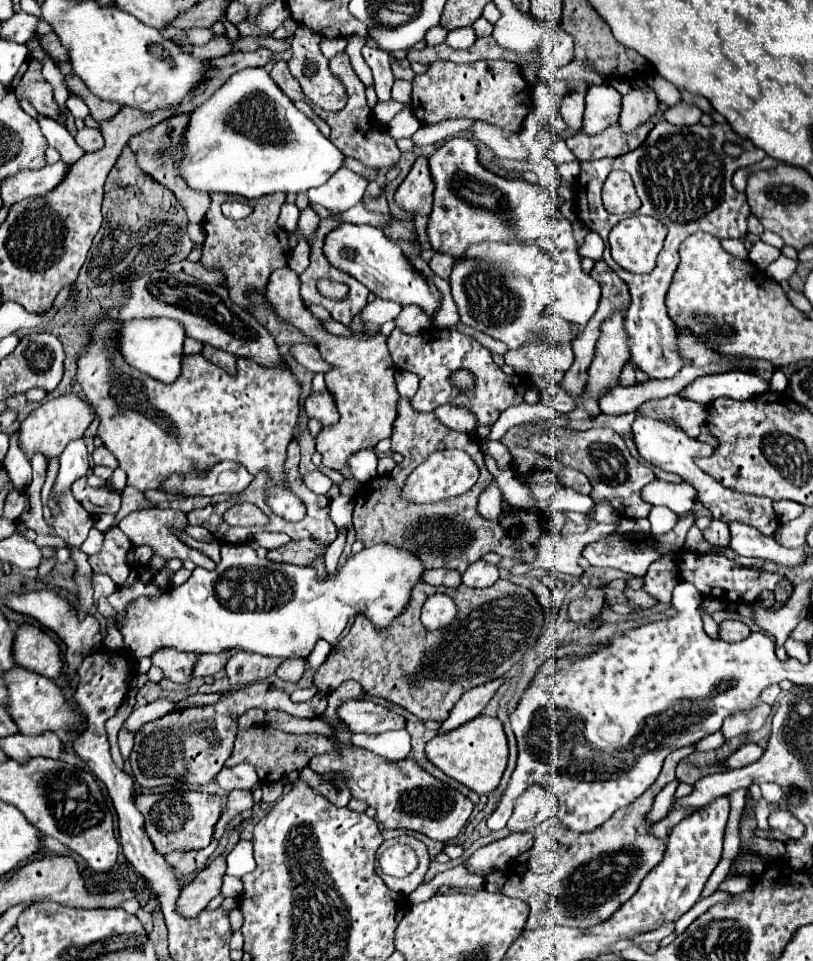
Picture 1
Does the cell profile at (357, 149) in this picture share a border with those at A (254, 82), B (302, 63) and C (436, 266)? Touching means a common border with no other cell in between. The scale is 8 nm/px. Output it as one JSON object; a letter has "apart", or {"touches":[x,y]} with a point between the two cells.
{"A":{"touches":[336,147]},"B":{"touches":[342,86]},"C":"apart"}

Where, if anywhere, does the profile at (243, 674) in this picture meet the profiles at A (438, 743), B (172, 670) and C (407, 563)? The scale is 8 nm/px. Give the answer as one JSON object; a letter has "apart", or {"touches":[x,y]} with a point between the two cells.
{"A":"apart","B":"apart","C":{"touches":[258,653]}}

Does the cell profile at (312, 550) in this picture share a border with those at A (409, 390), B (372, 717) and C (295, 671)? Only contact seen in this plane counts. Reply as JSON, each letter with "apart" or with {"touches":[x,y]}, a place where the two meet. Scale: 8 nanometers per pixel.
{"A":"apart","B":"apart","C":"apart"}

